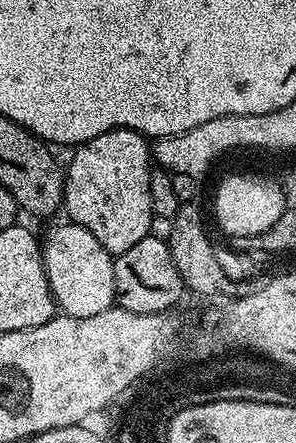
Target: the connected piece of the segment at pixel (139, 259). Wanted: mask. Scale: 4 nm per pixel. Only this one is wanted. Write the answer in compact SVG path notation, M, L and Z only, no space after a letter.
M154 236L140 239L140 243L114 257L114 299L117 308L137 313L164 313L173 310L177 306L174 304L184 294L182 276L180 271L176 271L169 244L163 238L161 241Z

